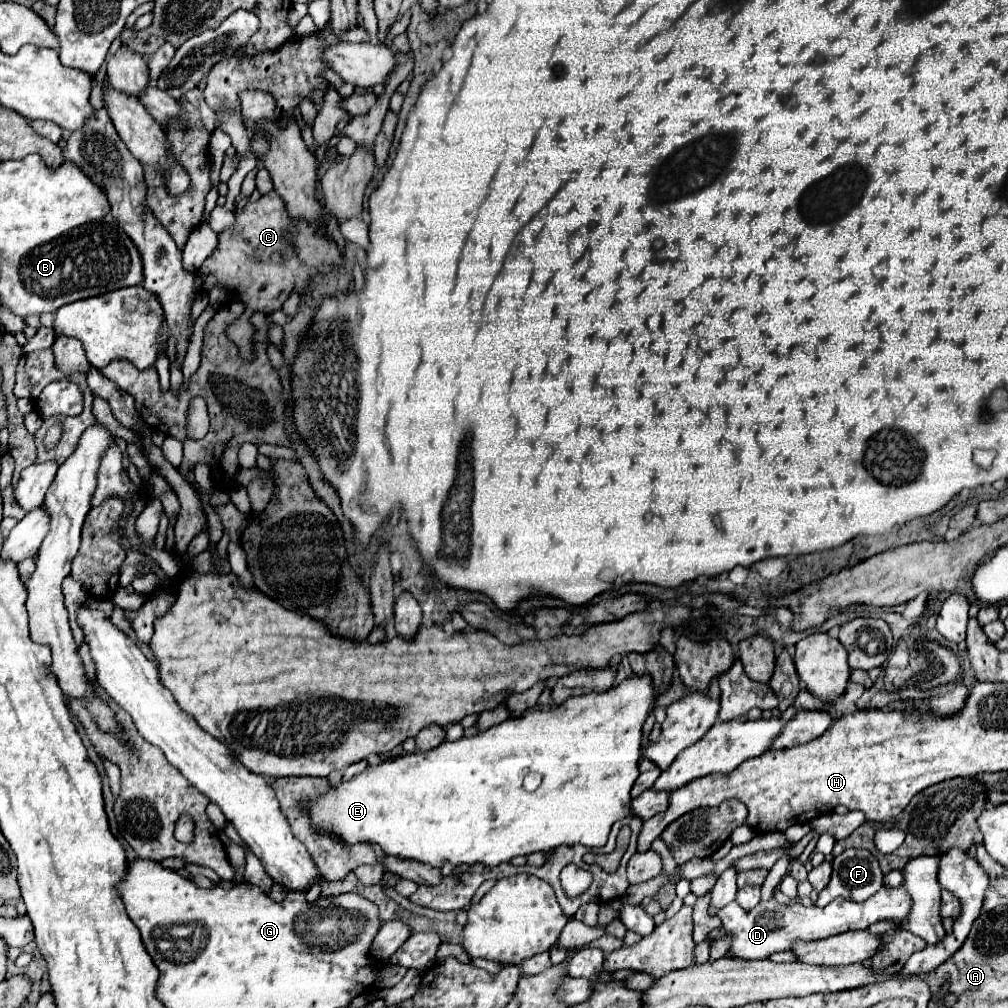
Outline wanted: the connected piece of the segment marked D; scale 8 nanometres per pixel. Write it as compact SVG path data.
M883 887L863 903L835 899L825 907L817 907L817 905L805 907L801 903L781 905L771 897L769 901L761 901L755 909L743 911L733 901L731 905L719 909L717 917L723 921L725 935L729 935L733 939L731 947L729 947L731 957L745 959L745 961L763 961L763 959L771 957L773 953L791 951L795 941L817 941L817 939L845 933L845 931L867 929L871 923L875 923L879 919L895 919L901 923L905 919L905 915L909 913L909 907L911 907L911 897L903 887L895 887L895 889Z

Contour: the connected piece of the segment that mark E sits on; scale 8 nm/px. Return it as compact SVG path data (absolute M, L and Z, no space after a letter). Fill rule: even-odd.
M631 677L623 681L617 687L611 687L607 693L591 693L583 697L571 697L559 707L553 709L537 709L529 711L521 717L511 717L499 725L489 727L487 731L479 731L469 737L461 737L459 741L445 741L443 745L431 749L431 751L415 751L411 755L401 755L393 761L383 761L377 767L367 767L365 771L357 773L349 781L339 781L329 787L327 793L301 801L301 807L309 813L311 817L311 827L315 833L329 833L335 839L343 841L345 845L355 845L355 843L375 843L383 849L385 855L393 855L399 859L415 859L419 863L427 863L435 869L443 867L443 861L449 861L451 865L487 865L495 867L499 863L507 863L509 859L517 855L531 855L531 853L547 853L559 845L585 845L585 847L603 847L607 843L607 835L613 827L615 821L623 817L631 817L631 787L635 779L639 777L637 769L637 759L641 757L641 725L647 719L647 715L653 711L653 701L655 701L655 689L651 685L649 677ZM527 773L539 773L541 785L535 791L525 791L523 779Z

